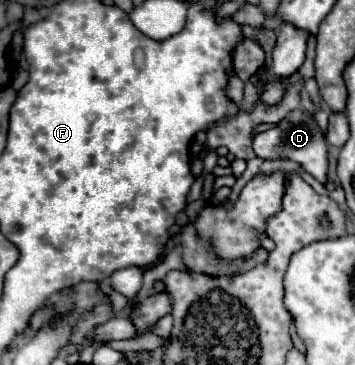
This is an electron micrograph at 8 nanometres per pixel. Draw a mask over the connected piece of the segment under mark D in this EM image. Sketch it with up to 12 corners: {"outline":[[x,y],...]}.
{"outline":[[290,111],[254,137],[260,159],[290,159],[326,183],[328,139],[314,115]]}

